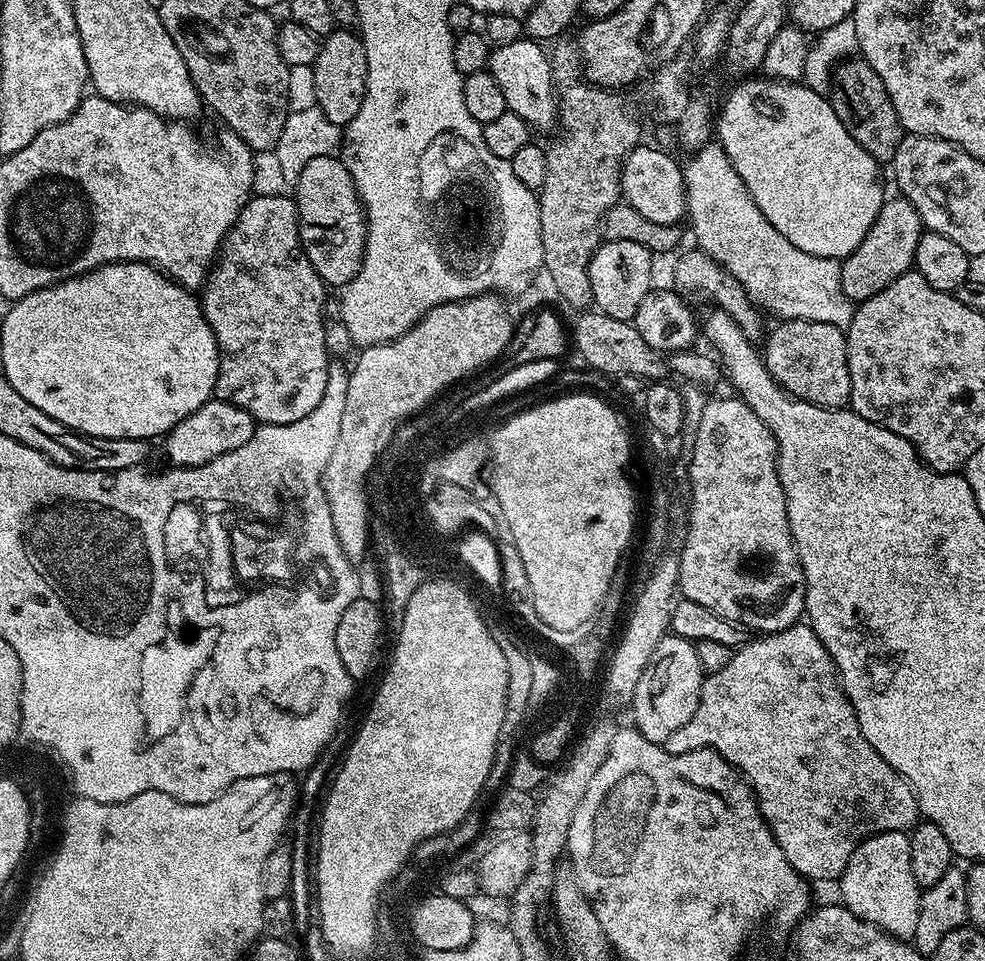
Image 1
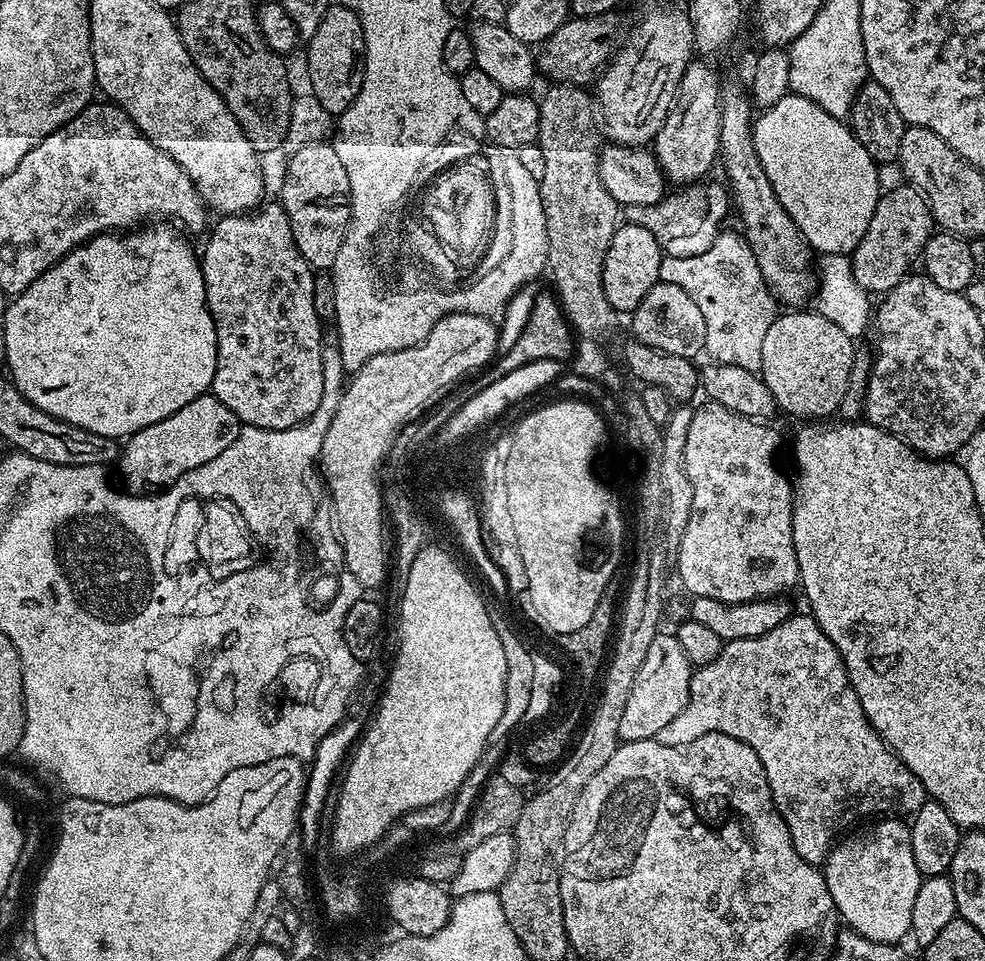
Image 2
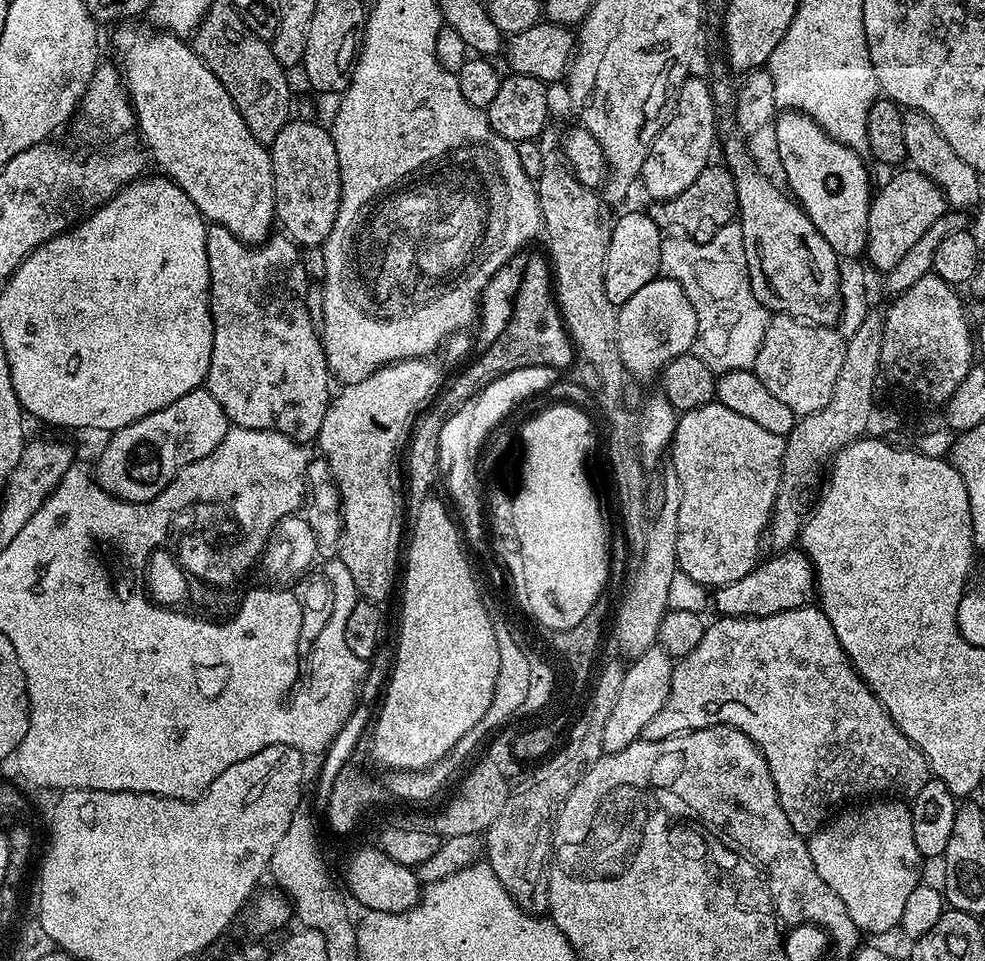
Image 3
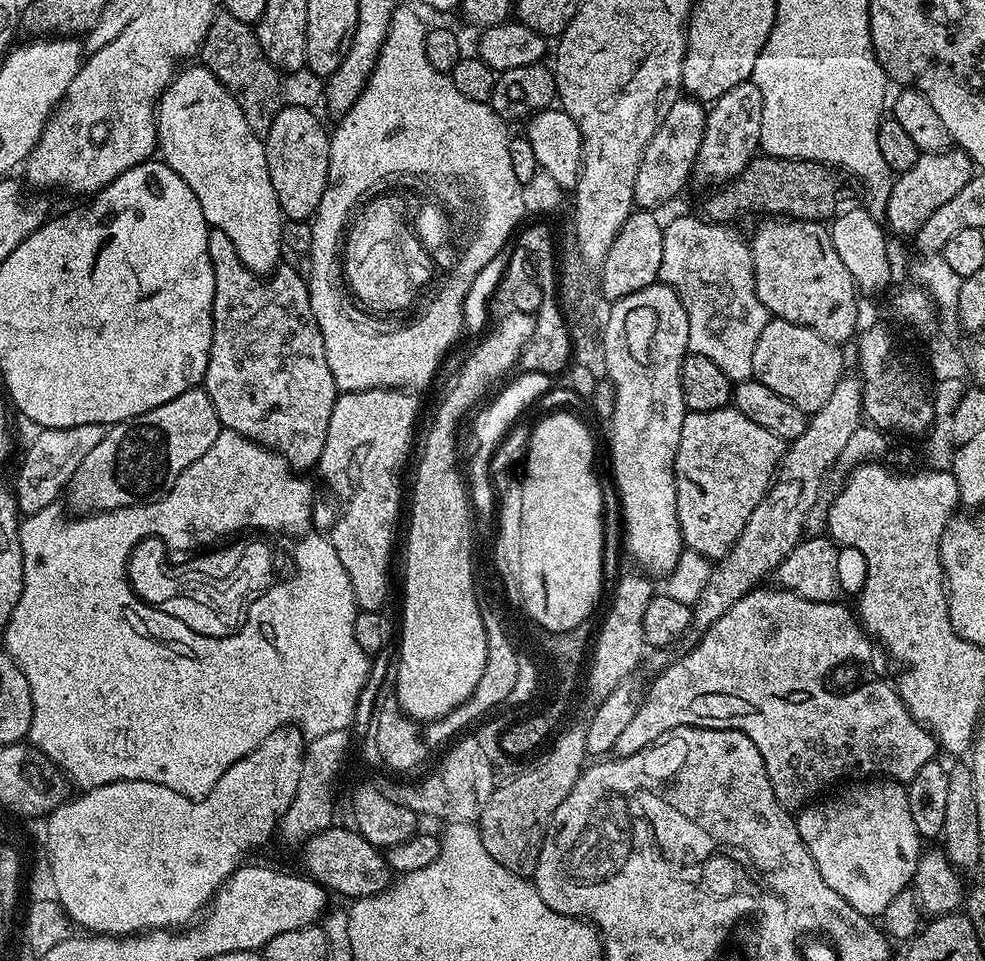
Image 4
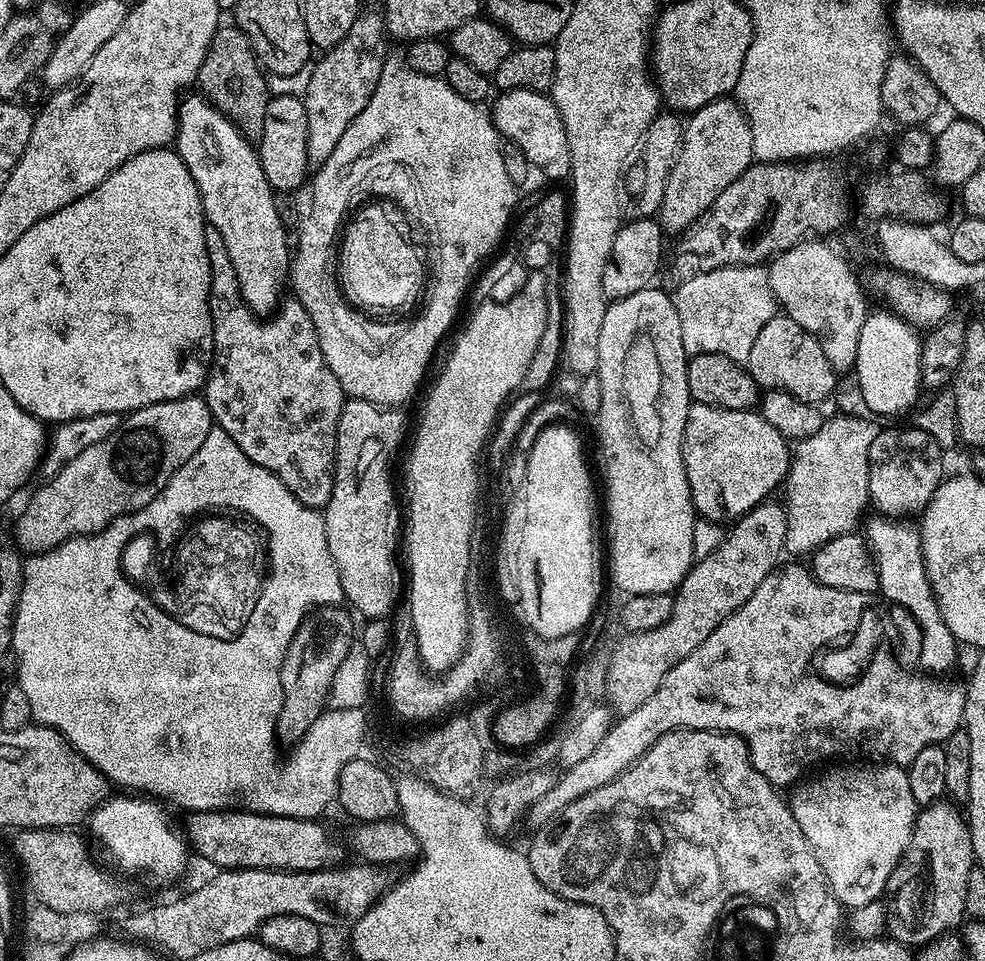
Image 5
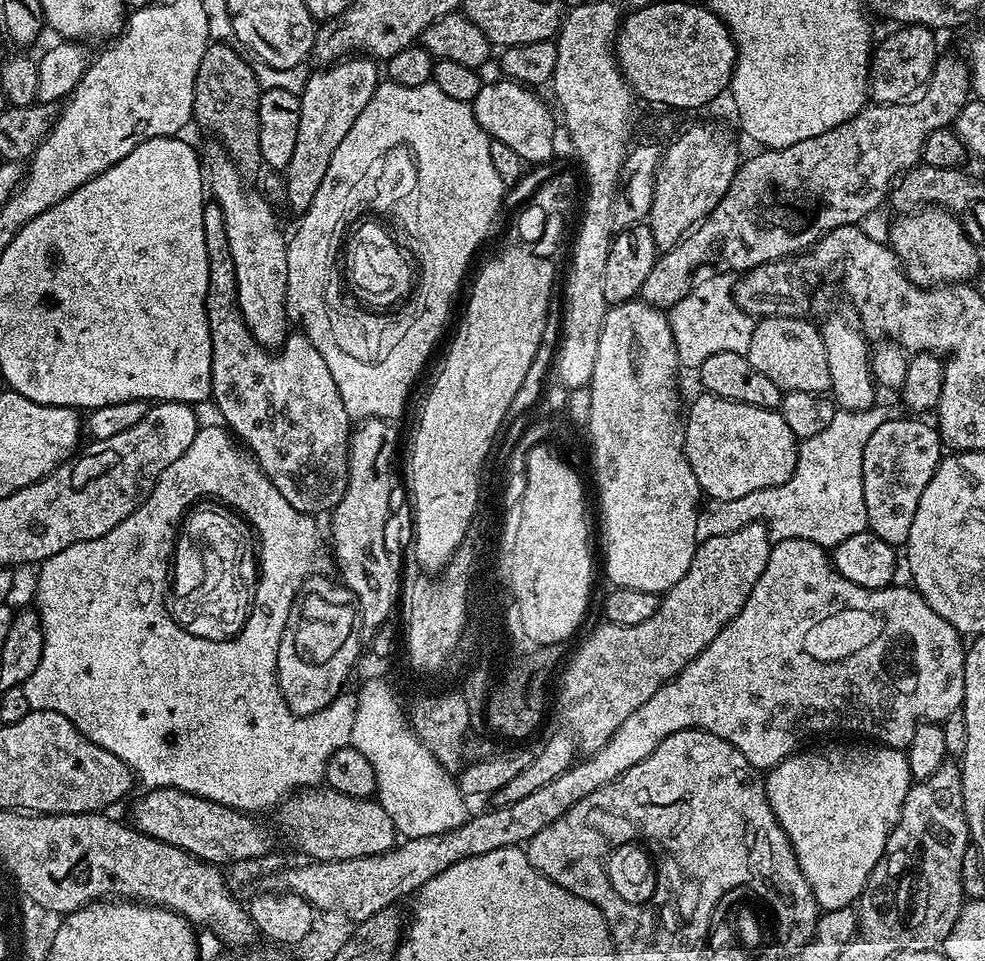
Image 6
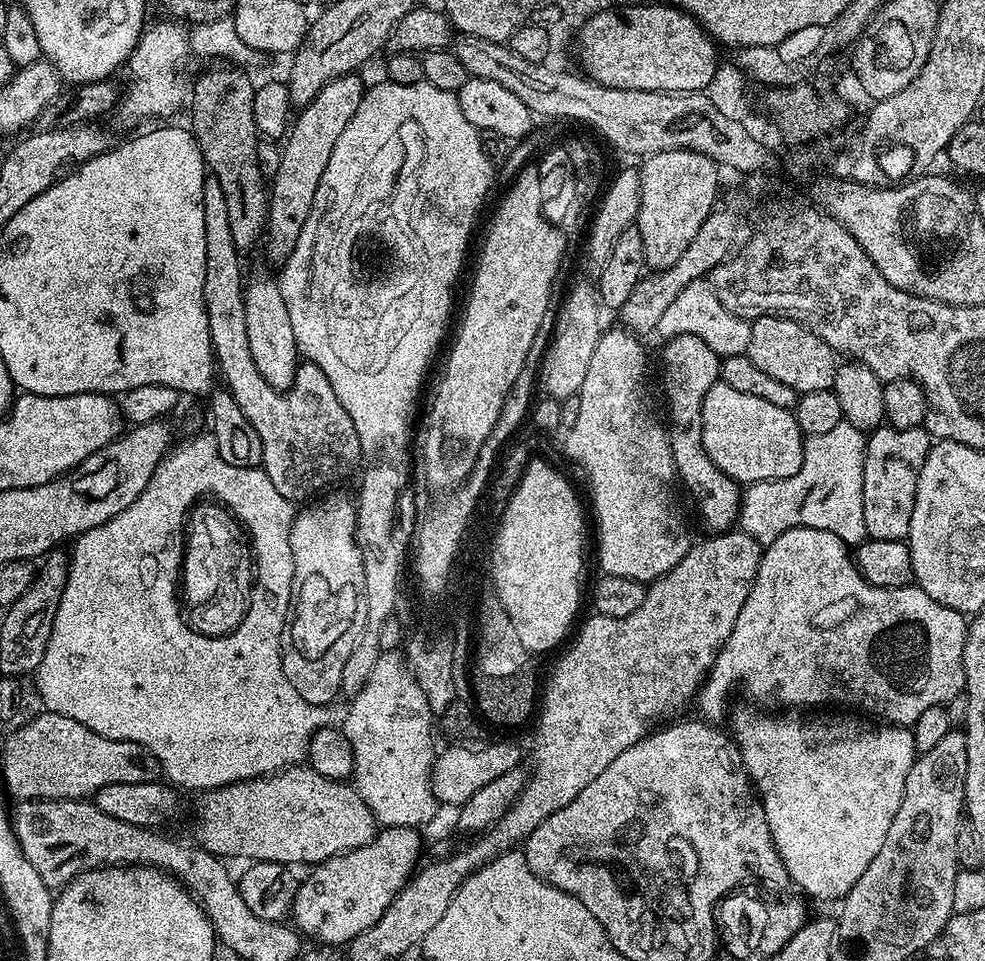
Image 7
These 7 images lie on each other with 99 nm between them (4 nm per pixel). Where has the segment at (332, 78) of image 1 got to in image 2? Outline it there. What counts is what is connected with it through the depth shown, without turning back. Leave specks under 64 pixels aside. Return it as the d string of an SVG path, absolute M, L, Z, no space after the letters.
M329 3L322 23L312 36L307 37L306 44L313 83L312 94L332 114L344 112L352 105L354 98L358 98L364 77L364 35L360 13L349 5L347 8L344 4Z

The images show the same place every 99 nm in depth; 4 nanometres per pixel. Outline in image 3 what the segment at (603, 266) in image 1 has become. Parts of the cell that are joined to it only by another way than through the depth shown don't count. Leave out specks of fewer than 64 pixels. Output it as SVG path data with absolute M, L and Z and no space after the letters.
M647 211L624 212L620 217L615 217L604 263L606 298L610 298L612 304L625 304L627 300L634 298L634 294L638 294L638 290L642 290L642 286L660 276L659 259L662 258L664 239L661 227Z

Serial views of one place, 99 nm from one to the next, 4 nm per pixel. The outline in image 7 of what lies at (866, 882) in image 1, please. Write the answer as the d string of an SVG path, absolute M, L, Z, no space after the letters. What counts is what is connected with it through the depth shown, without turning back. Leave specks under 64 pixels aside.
M784 714L788 716L740 716L736 720L734 739L736 747L742 754L742 762L748 771L748 777L764 804L766 822L772 831L774 846L781 856L782 862L788 871L793 885L813 896L816 900L839 901L851 890L854 882L862 878L862 873L870 862L876 860L878 850L882 850L882 842L886 842L886 834L890 830L890 822L894 822L894 814L898 814L898 806L902 806L902 794L906 790L906 774L910 774L910 766L916 761L918 751L915 738L911 731L904 726L877 726L872 724L859 724L856 720L827 720L824 716L816 716L813 720L803 720L800 714Z

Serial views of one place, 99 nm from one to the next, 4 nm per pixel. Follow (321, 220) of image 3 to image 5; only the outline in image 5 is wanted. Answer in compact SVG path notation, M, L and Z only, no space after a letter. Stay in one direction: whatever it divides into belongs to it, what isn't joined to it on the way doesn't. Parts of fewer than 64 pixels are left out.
M272 96L266 106L266 126L258 141L262 174L277 193L295 193L310 176L306 154L306 106L299 96Z

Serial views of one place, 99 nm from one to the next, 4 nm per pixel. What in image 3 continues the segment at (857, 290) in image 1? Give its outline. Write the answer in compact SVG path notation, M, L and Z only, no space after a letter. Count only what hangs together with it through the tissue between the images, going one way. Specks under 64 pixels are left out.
M908 166L897 176L892 176L878 191L873 195L872 203L868 205L868 243L866 245L867 263L886 274L894 266L898 266L898 258L938 222L946 211L946 201L942 190L926 174L916 171L915 168Z

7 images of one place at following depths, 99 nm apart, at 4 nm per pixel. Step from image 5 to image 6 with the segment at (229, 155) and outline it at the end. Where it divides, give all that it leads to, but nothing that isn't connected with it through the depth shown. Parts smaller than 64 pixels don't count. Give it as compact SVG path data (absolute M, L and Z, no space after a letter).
M213 146L206 152L206 184L211 199L222 210L226 236L230 242L230 258L234 258L236 275L236 305L252 337L263 348L279 349L290 335L290 321L286 310L286 232L276 221L277 214L255 187L247 188L245 177L228 159L224 149Z

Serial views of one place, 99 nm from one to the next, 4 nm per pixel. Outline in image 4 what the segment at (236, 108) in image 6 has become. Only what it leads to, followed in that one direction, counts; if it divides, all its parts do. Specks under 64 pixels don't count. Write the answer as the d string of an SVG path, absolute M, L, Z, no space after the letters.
M221 11L214 18L198 56L204 59L201 60L203 67L210 69L218 82L222 82L222 86L226 86L226 90L236 97L242 114L246 114L250 130L263 138L284 104L284 94L281 73L266 58L256 37L255 27L246 22L238 22L238 18L229 12Z

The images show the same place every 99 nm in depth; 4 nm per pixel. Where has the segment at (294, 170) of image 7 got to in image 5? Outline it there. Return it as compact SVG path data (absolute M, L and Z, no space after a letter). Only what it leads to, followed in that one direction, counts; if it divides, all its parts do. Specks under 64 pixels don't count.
M361 11L356 17L354 26L346 33L346 38L333 48L327 49L320 61L312 64L310 86L302 97L306 106L306 154L308 163L319 166L330 158L330 153L338 146L342 134L346 134L346 126L362 114L366 102L370 102L370 94L374 94L374 86L378 86L378 78L382 78L382 66L390 58L388 52L390 37L384 27L384 17L379 11Z

